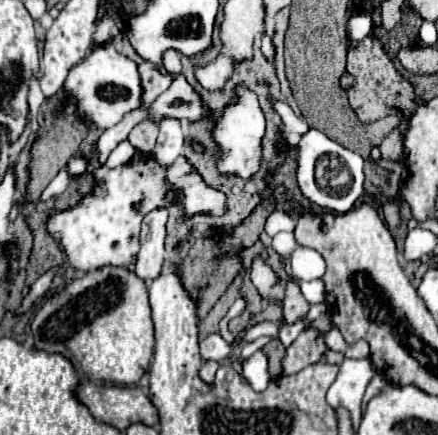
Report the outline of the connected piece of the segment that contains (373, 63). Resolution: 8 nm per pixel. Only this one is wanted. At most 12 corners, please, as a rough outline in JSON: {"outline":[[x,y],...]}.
{"outline":[[375,36],[349,48],[347,90],[361,122],[389,114],[399,126],[381,156],[403,162],[403,134],[417,110],[413,86]]}

